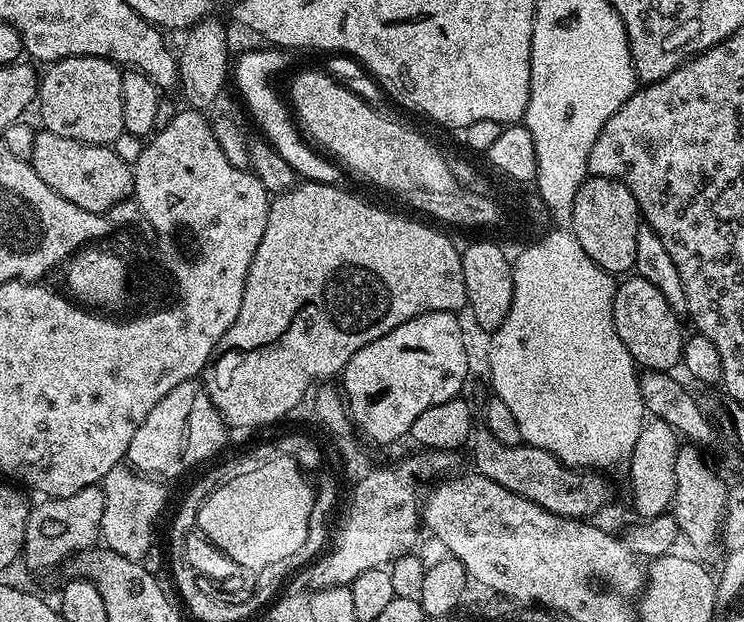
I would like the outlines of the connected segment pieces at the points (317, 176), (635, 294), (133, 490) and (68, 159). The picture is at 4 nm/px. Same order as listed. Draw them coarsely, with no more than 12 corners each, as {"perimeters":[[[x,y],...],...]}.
{"perimeters":[[[283,49],[239,54],[235,80],[261,135],[311,183],[333,170],[300,138],[272,84],[287,68]],[[646,278],[617,283],[614,326],[641,369],[681,367],[686,331]],[[117,464],[102,481],[100,534],[143,561],[168,500],[159,479]],[[37,131],[33,170],[66,202],[107,214],[133,195],[111,146]]]}

